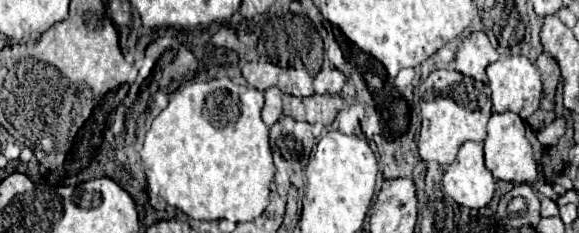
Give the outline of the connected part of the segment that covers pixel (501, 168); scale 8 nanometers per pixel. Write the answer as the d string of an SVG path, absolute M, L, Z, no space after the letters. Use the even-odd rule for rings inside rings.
M514 112L492 114L492 118L488 122L488 138L484 140L484 156L486 156L486 168L492 172L494 180L536 186L544 196L554 201L560 197L555 193L551 184L539 182L534 150L526 138L526 128L524 128L522 118L518 114L514 114Z

